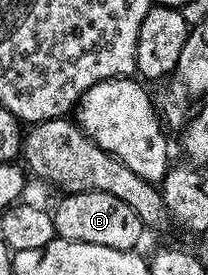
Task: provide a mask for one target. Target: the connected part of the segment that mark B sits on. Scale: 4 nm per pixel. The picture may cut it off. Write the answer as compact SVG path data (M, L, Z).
M85 190L79 194L66 194L58 202L58 207L53 207L54 233L57 237L76 240L84 244L100 244L104 248L117 250L134 250L137 242L144 235L144 227L140 216L124 204L116 196L108 192Z

